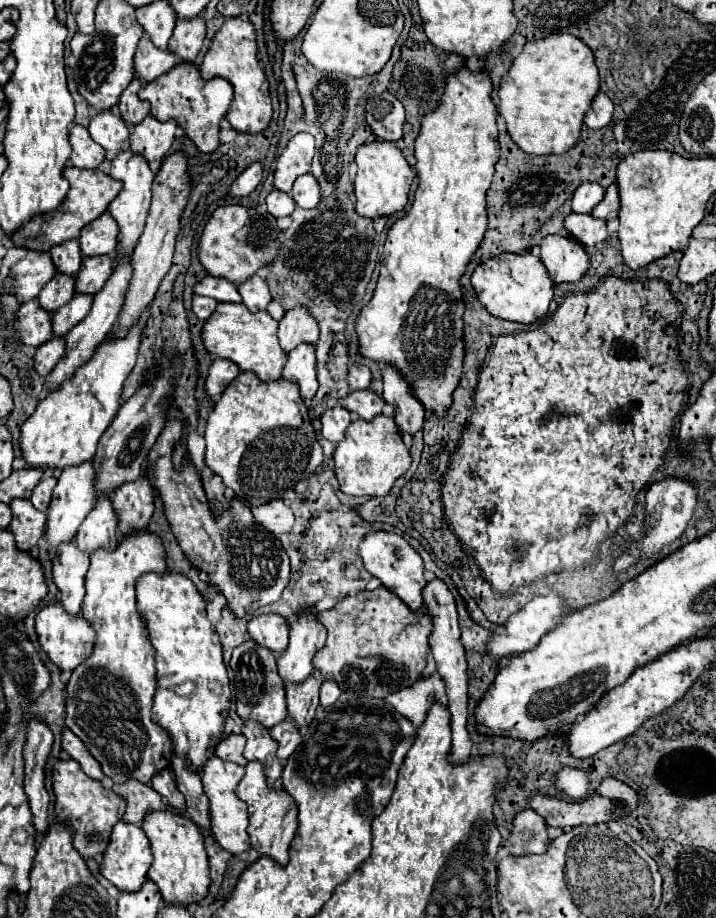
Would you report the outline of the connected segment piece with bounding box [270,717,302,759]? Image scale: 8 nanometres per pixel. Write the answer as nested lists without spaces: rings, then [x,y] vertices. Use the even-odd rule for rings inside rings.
[[[290,717],[284,719],[282,723],[274,725],[270,729],[270,735],[278,741],[278,757],[280,759],[288,759],[292,755],[292,751],[302,743],[302,735],[298,731],[298,727],[294,727],[294,723],[290,723]]]

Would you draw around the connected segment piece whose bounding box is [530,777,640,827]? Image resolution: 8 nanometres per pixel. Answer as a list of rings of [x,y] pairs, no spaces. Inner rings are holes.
[[[606,777],[598,791],[586,799],[586,801],[562,801],[562,799],[552,799],[552,797],[532,797],[530,799],[530,807],[544,817],[544,821],[550,827],[576,827],[576,825],[592,825],[592,823],[608,823],[608,821],[616,821],[620,817],[628,817],[630,813],[636,811],[636,807],[640,805],[640,797],[638,793],[626,785],[624,781],[618,781],[614,777]]]

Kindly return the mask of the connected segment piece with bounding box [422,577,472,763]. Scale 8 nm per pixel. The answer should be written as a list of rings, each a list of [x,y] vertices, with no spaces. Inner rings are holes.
[[[432,577],[426,587],[422,589],[422,597],[424,597],[424,603],[430,611],[430,615],[434,617],[434,631],[430,635],[430,649],[432,649],[432,655],[436,659],[436,667],[438,667],[438,673],[442,675],[444,683],[446,683],[446,695],[448,695],[448,709],[452,713],[452,755],[450,759],[454,763],[458,761],[466,761],[470,755],[472,755],[472,741],[470,741],[470,735],[466,731],[466,717],[468,717],[468,711],[466,711],[466,691],[468,691],[468,677],[466,677],[466,659],[464,659],[464,647],[460,643],[460,627],[458,627],[458,615],[456,615],[456,603],[454,603],[454,597],[452,593],[448,591],[446,583],[438,577]]]

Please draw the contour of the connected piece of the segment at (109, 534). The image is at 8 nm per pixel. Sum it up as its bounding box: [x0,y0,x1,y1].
[76,495,118,553]

